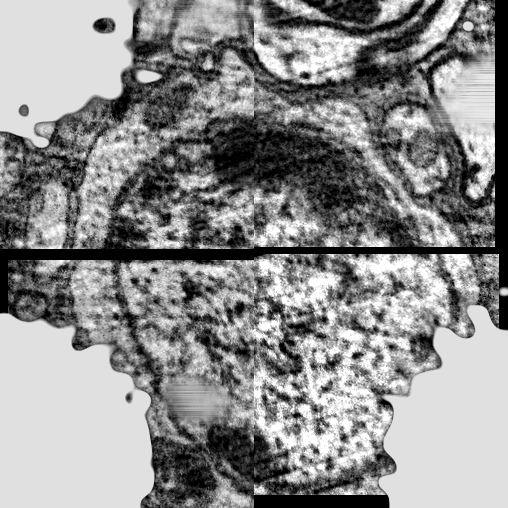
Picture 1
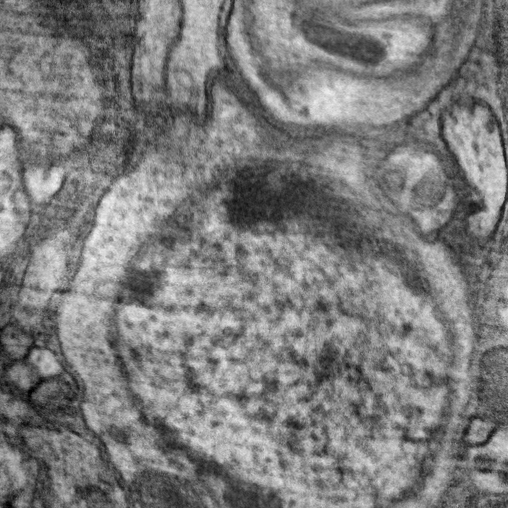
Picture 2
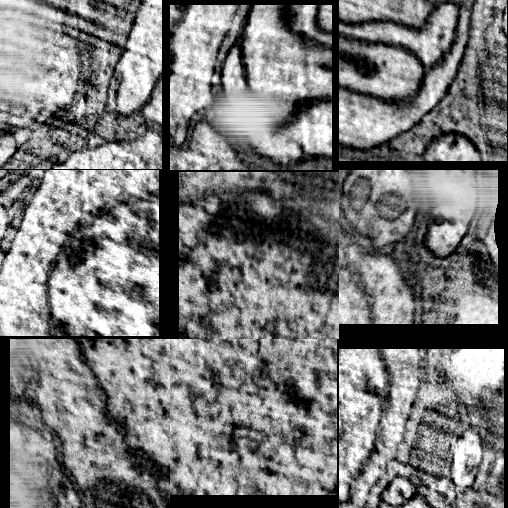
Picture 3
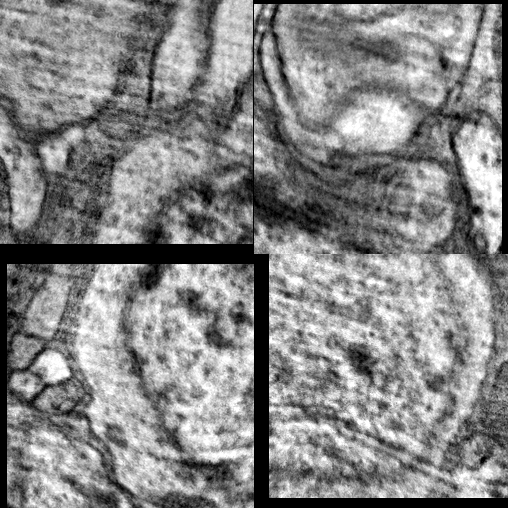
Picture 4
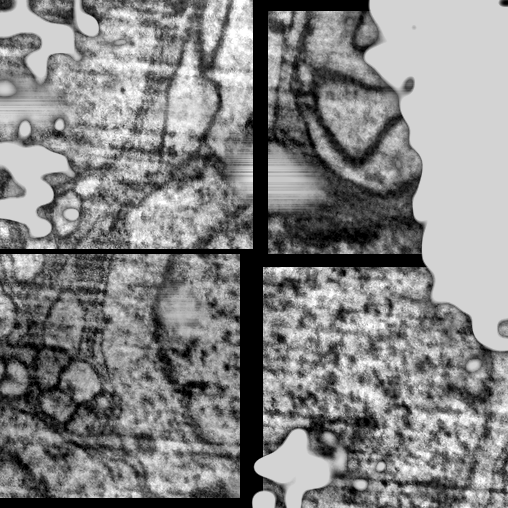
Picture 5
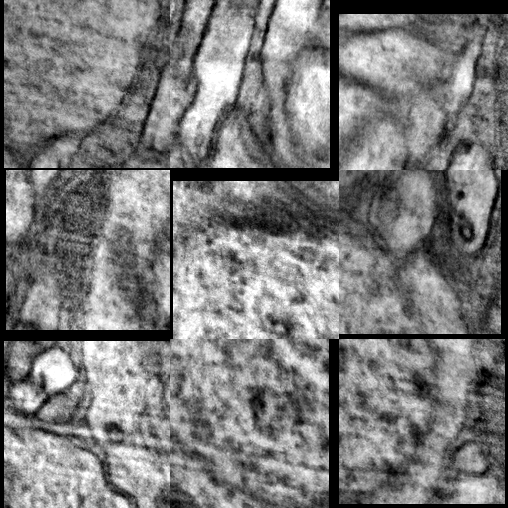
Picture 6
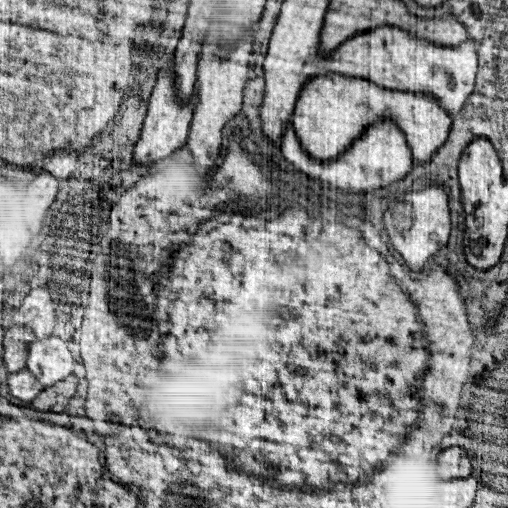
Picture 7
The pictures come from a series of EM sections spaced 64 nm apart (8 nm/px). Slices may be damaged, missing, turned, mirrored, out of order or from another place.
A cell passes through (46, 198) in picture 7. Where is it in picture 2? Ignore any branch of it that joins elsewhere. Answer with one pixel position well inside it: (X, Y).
(42, 183)

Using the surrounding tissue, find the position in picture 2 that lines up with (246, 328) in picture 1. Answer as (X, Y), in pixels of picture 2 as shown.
(247, 372)

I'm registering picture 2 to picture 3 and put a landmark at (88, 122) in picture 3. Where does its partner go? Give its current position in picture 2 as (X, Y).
(123, 138)

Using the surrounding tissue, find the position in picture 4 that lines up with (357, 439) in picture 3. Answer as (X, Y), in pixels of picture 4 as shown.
(437, 399)

